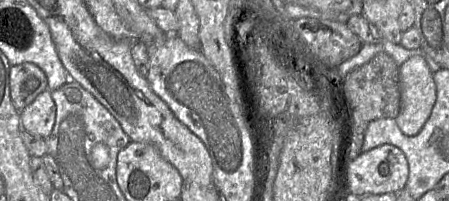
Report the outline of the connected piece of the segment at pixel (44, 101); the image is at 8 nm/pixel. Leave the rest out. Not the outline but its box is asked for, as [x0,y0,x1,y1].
[20,90,56,139]

